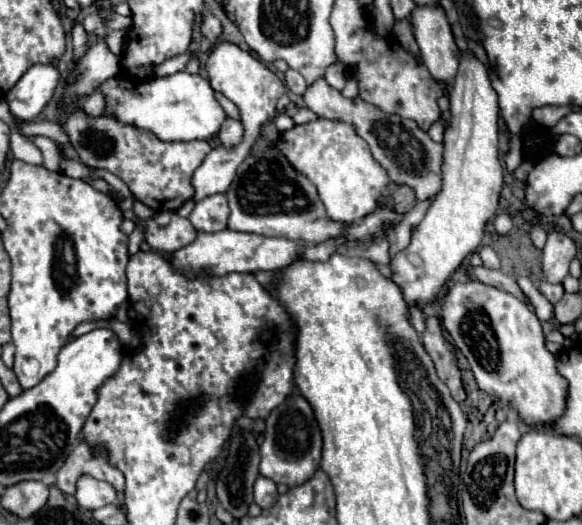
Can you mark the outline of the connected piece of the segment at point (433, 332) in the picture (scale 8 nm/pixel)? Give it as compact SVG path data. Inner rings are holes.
M426 317L426 331L422 335L422 343L424 343L424 337L426 337L426 353L434 361L438 377L448 385L452 397L458 403L462 403L466 399L466 391L462 387L462 373L456 365L456 351L444 339L438 317Z

